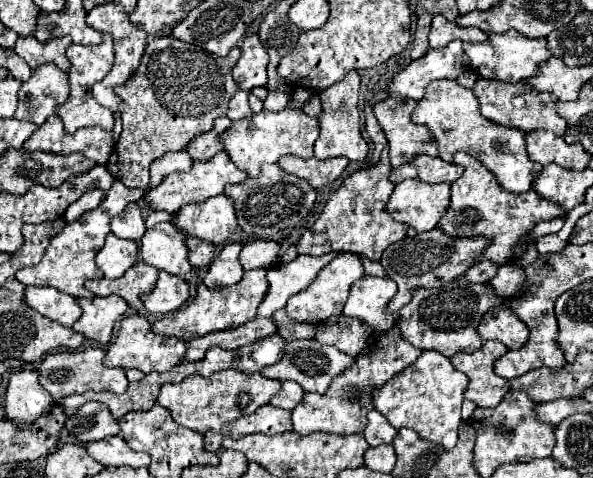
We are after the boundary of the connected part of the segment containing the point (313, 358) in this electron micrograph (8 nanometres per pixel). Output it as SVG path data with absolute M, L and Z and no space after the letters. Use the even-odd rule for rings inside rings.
M302 339L288 343L288 353L274 365L264 367L260 373L268 379L278 379L278 381L296 381L304 391L314 391L314 393L326 393L330 381L346 371L354 363L354 357L340 353L334 345L324 345L314 339Z

